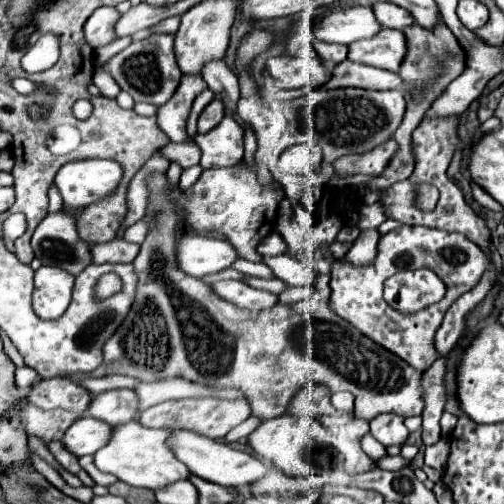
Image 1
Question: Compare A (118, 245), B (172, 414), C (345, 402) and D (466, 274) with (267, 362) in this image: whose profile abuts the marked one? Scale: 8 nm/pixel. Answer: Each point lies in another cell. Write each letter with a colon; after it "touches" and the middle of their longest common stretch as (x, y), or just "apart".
A: touches (137, 254)
B: touches (249, 403)
C: touches (344, 391)
D: touches (367, 336)

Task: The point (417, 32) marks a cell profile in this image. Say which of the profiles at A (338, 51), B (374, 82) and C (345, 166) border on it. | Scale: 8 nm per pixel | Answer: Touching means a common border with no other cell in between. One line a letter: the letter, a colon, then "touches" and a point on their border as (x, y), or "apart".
A: apart
B: touches (400, 78)
C: touches (390, 157)

